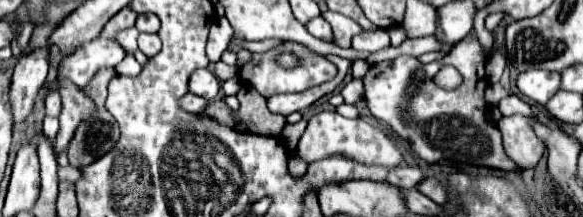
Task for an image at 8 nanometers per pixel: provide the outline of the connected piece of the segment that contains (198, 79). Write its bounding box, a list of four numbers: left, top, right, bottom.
[189,69,221,101]

